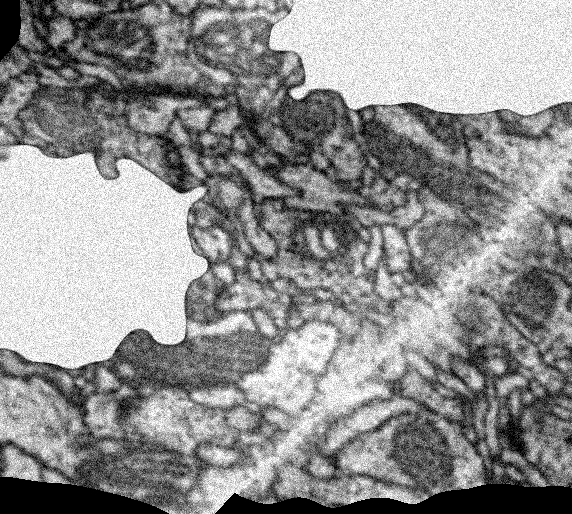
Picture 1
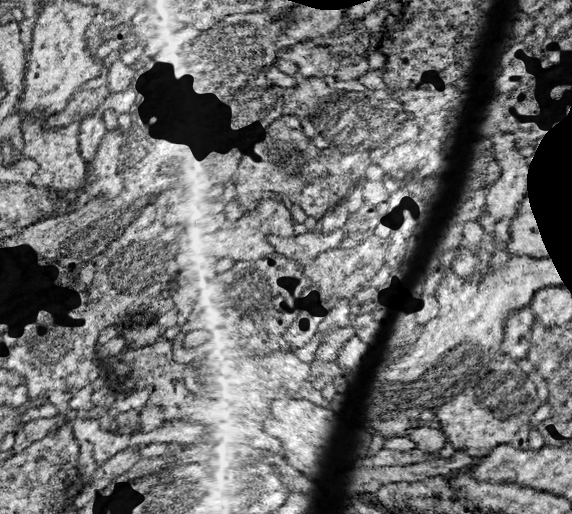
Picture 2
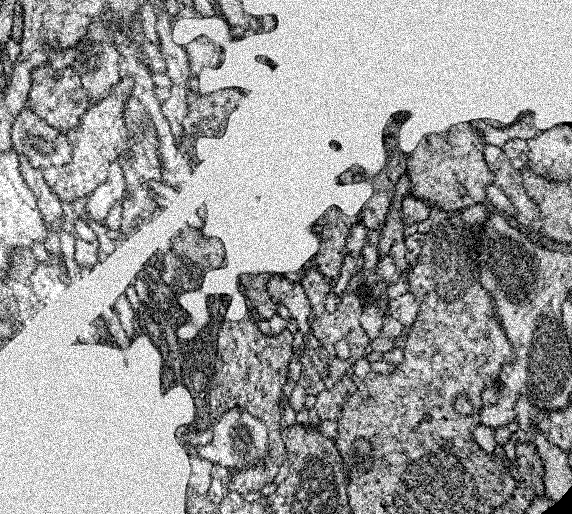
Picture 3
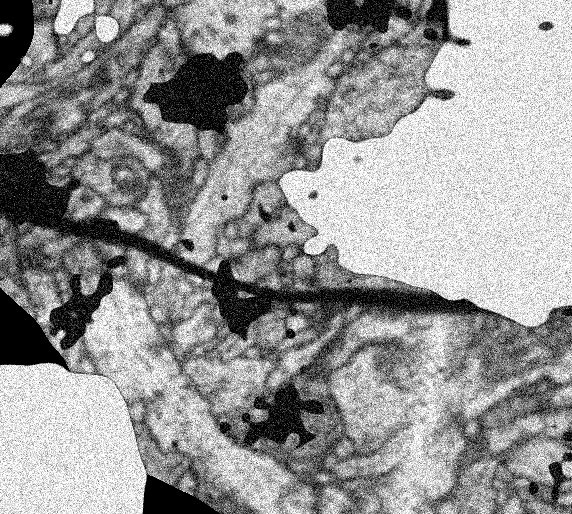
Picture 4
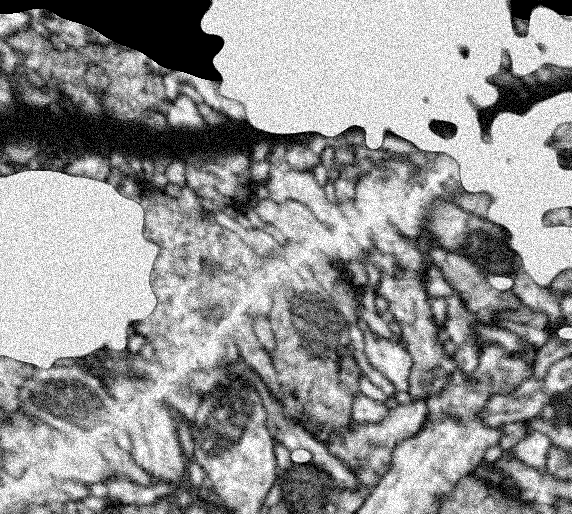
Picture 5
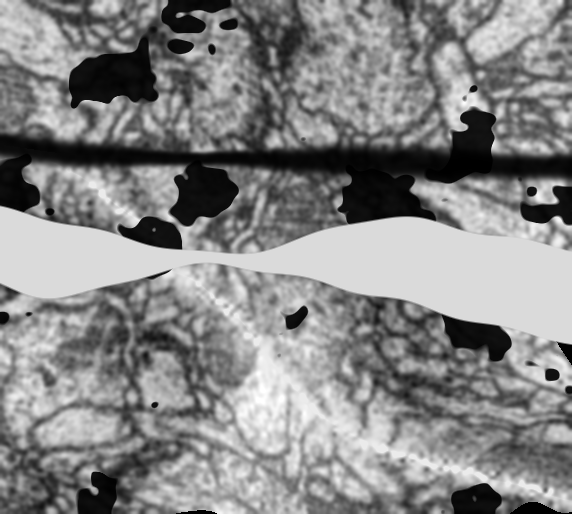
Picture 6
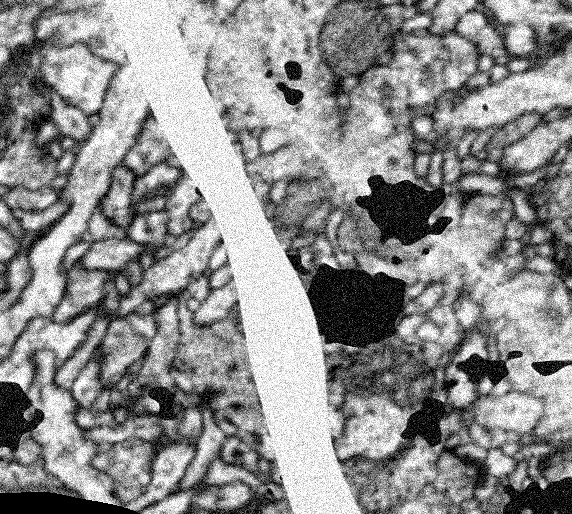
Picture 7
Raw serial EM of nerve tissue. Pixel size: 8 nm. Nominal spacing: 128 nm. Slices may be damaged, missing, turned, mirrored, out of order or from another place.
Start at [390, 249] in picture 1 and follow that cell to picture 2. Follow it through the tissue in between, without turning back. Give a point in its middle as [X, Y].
[183, 289]

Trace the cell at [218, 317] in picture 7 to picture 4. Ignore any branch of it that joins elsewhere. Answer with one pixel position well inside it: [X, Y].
[200, 329]

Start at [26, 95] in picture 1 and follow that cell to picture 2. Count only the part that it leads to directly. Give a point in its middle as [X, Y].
[505, 194]

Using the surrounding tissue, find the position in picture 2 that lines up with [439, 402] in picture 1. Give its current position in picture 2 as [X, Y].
[147, 447]

